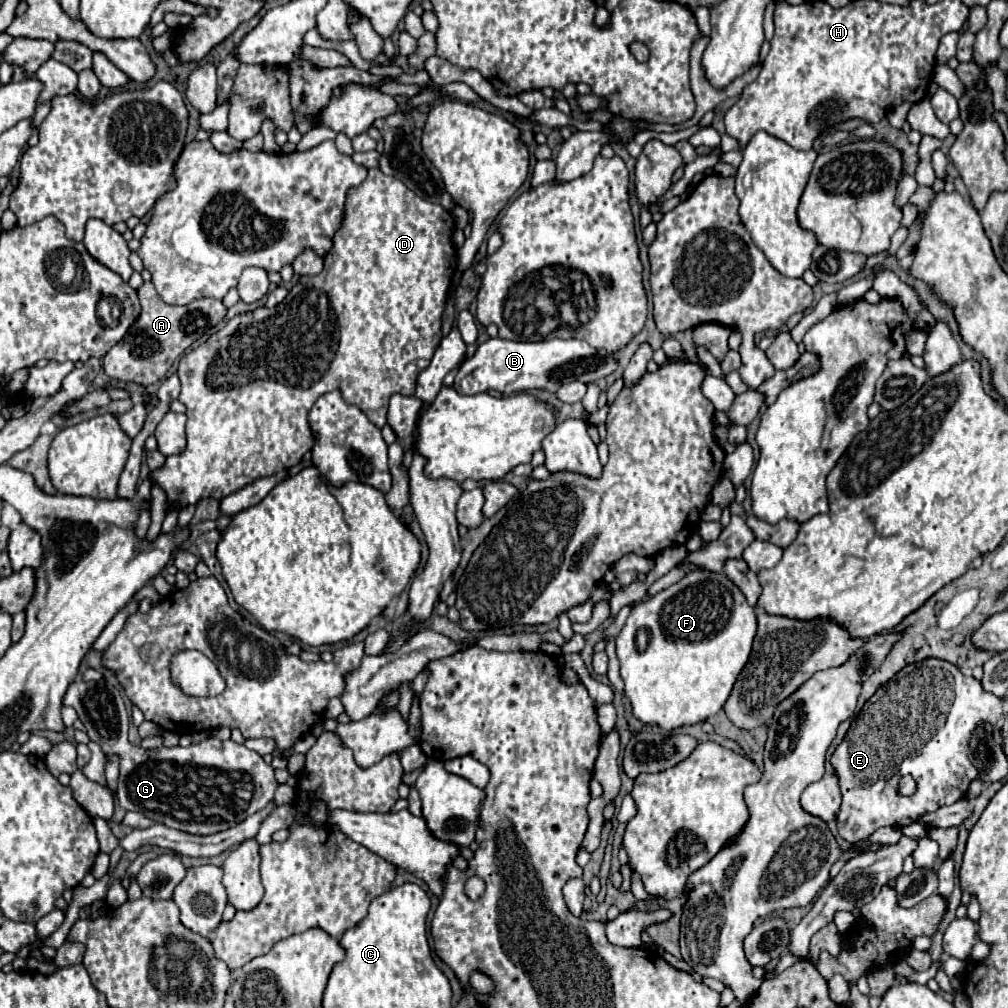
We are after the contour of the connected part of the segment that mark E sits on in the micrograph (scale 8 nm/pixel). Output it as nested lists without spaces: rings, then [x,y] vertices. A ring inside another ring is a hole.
[[[923,659],[903,667],[891,681],[883,683],[871,699],[865,701],[861,713],[851,721],[845,739],[831,755],[831,765],[839,779],[843,803],[837,815],[837,831],[847,843],[869,837],[875,829],[885,825],[905,827],[919,821],[921,815],[931,813],[943,805],[951,805],[967,795],[969,783],[979,777],[979,771],[969,761],[969,739],[979,725],[995,725],[1003,717],[1001,699],[983,691],[981,683],[965,677],[955,665],[943,659]],[[911,775],[917,783],[913,795],[899,793],[899,777]]]

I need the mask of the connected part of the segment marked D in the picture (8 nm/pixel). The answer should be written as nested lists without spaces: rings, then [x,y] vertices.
[[[379,167],[369,169],[367,179],[361,185],[357,185],[355,189],[347,191],[341,227],[333,235],[333,245],[325,257],[323,271],[315,277],[301,277],[293,285],[293,289],[285,297],[285,301],[281,301],[277,307],[273,307],[273,309],[259,307],[251,313],[243,313],[243,315],[233,317],[223,329],[219,329],[215,335],[211,335],[203,345],[195,347],[193,351],[189,351],[187,355],[181,357],[179,367],[177,367],[177,375],[181,381],[179,401],[187,407],[187,449],[181,455],[167,457],[167,461],[161,469],[151,471],[151,481],[155,481],[157,485],[161,485],[165,489],[169,503],[179,501],[183,507],[189,503],[197,503],[203,497],[221,499],[221,497],[227,497],[227,495],[239,491],[241,487],[245,487],[247,483],[251,483],[259,477],[269,477],[285,467],[297,465],[301,461],[301,457],[307,451],[311,451],[311,445],[315,443],[311,427],[307,425],[307,413],[313,407],[313,403],[317,401],[317,397],[321,397],[327,391],[339,389],[343,399],[349,405],[359,407],[369,417],[371,423],[375,423],[377,427],[383,427],[387,423],[389,397],[395,393],[401,393],[401,395],[415,393],[417,375],[431,363],[431,357],[443,339],[441,315],[445,309],[447,291],[451,287],[453,267],[457,269],[457,249],[453,247],[453,241],[451,241],[453,231],[455,231],[455,219],[447,209],[413,195],[413,191],[407,189],[403,181],[385,175]]]

